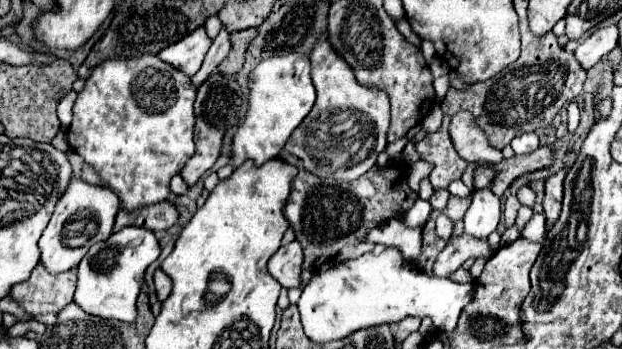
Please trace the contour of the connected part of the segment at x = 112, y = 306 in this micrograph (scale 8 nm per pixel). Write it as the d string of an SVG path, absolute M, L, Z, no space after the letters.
M126 227L112 233L106 241L92 245L78 265L78 287L74 303L96 317L132 323L136 319L136 297L144 283L146 267L160 255L158 239L142 227Z

